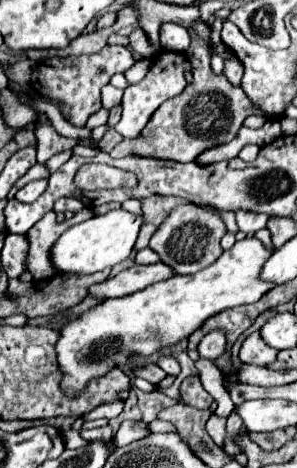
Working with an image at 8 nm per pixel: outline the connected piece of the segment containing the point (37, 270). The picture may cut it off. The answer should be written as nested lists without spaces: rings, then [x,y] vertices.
[[[85,208],[78,212],[78,218],[64,220],[61,224],[55,222],[55,212],[47,212],[37,224],[33,224],[33,228],[27,232],[31,250],[29,250],[29,272],[33,274],[33,280],[43,280],[43,278],[51,278],[55,276],[57,268],[51,262],[51,248],[57,242],[57,238],[69,230],[77,222],[80,223],[94,216],[89,208]]]

